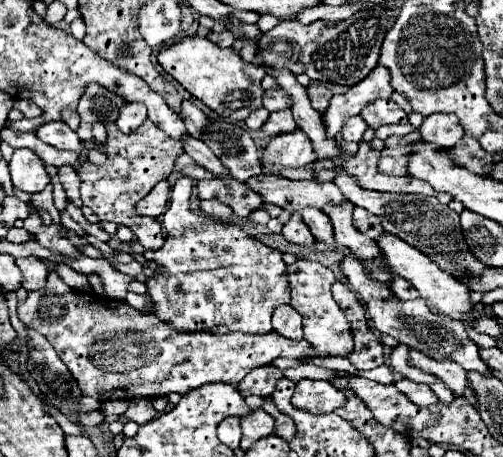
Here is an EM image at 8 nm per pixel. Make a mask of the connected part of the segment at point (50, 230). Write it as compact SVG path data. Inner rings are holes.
M31 213L29 219L25 219L25 229L29 233L35 235L35 239L43 245L43 247L49 247L51 251L57 251L57 253L63 253L67 257L77 257L79 251L71 245L71 241L67 239L67 235L61 233L63 225L57 225L57 223L51 223L51 225L45 225L43 219L39 217L39 213Z

